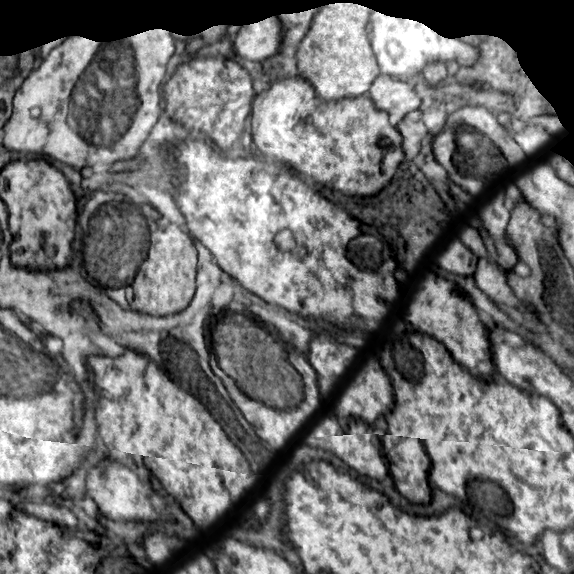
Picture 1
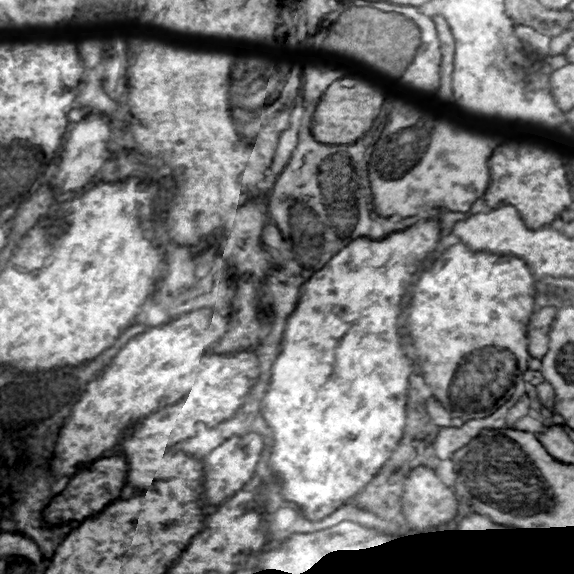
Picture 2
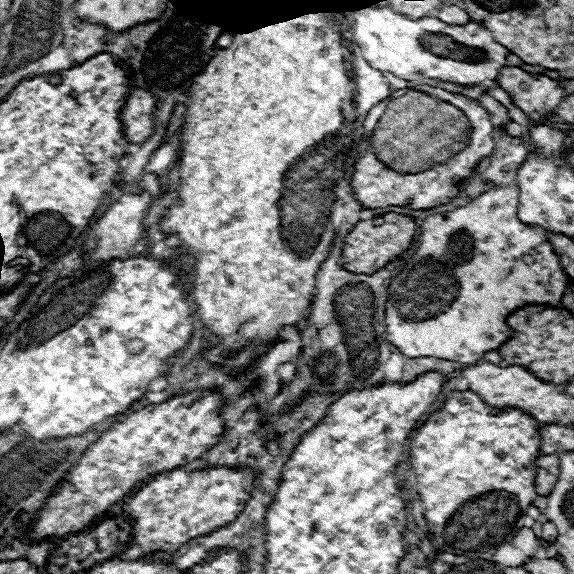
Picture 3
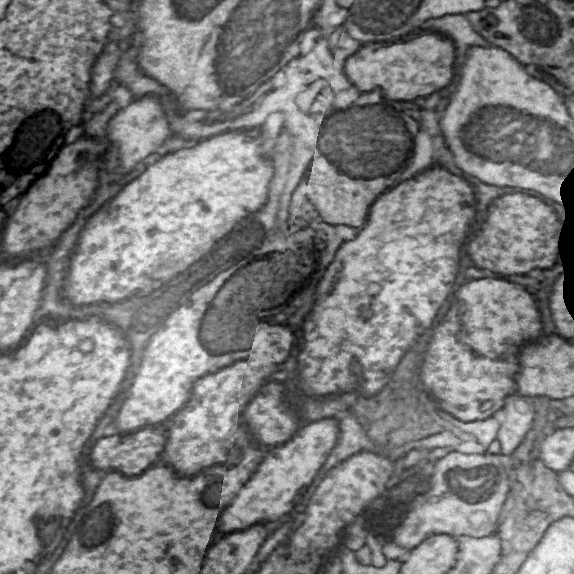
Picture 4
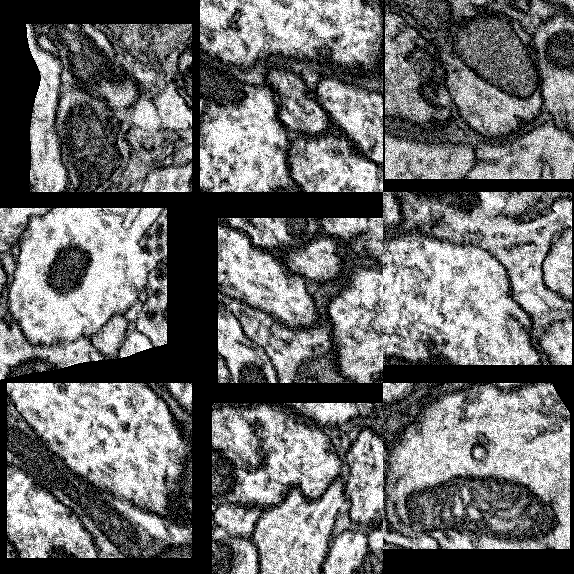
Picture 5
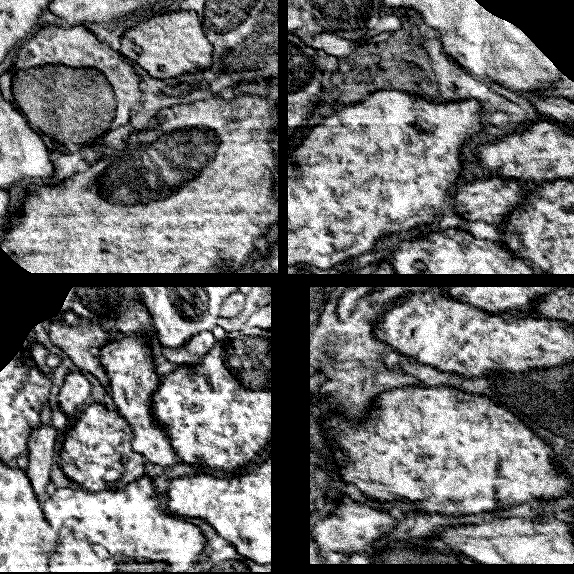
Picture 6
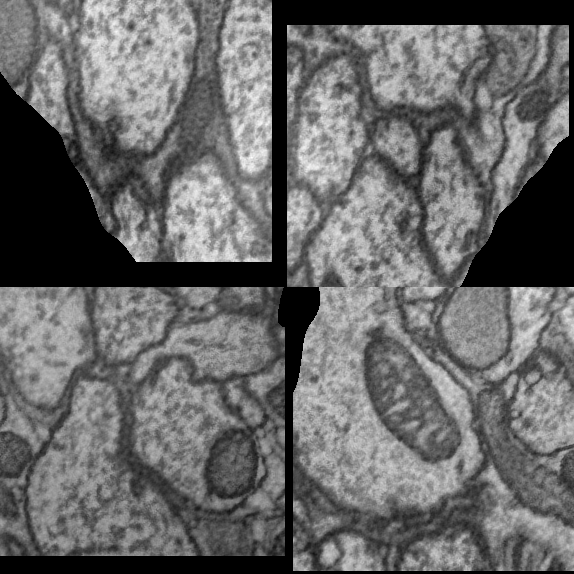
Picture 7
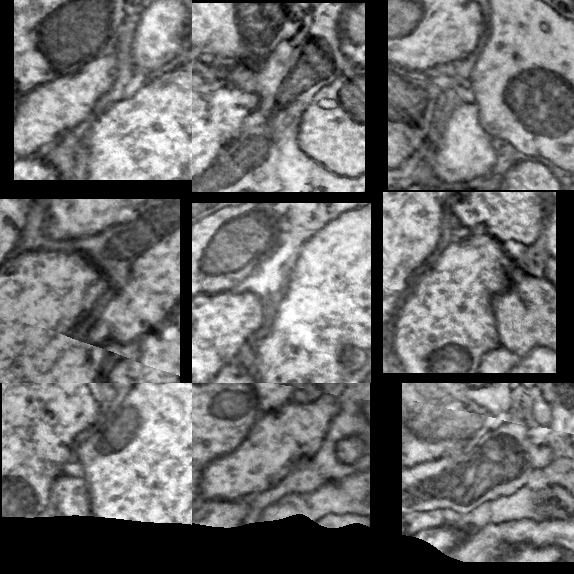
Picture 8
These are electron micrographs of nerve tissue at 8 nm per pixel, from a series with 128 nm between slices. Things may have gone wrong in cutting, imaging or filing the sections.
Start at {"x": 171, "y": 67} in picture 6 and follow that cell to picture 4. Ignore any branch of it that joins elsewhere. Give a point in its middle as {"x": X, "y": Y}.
{"x": 339, "y": 199}

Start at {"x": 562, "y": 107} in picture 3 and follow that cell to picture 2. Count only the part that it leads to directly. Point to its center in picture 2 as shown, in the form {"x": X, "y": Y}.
{"x": 525, "y": 7}

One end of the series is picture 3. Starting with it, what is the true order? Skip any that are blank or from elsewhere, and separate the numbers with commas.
3, 2, 6, 7, 5, 8, 1, 4

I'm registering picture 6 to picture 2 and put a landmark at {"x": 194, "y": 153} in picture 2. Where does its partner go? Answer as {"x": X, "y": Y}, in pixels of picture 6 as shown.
{"x": 272, "y": 152}

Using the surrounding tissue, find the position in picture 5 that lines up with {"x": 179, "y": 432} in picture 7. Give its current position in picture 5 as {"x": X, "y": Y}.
{"x": 257, "y": 442}

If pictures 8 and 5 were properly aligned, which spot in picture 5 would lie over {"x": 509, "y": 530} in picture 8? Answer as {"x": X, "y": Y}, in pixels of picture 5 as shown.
{"x": 56, "y": 124}

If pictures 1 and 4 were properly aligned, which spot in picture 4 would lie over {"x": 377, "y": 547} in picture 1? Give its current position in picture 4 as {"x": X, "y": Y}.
{"x": 35, "y": 428}

